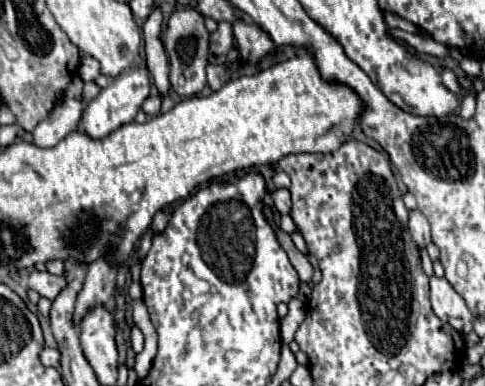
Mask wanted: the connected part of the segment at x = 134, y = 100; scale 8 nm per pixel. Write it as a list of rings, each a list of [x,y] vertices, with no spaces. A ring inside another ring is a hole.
[[[135,66],[131,72],[121,74],[115,82],[111,82],[107,88],[103,88],[97,98],[85,108],[83,112],[83,120],[79,124],[79,128],[89,134],[91,138],[103,138],[109,132],[117,130],[123,124],[129,124],[135,120],[135,114],[141,110],[141,104],[145,98],[149,98],[149,90],[151,90],[151,74],[147,72],[147,66]]]

